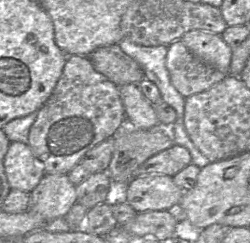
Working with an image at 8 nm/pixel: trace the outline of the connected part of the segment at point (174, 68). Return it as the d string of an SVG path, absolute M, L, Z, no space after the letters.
M180 39L168 46L166 67L172 85L185 98L208 90L230 75L202 61Z

